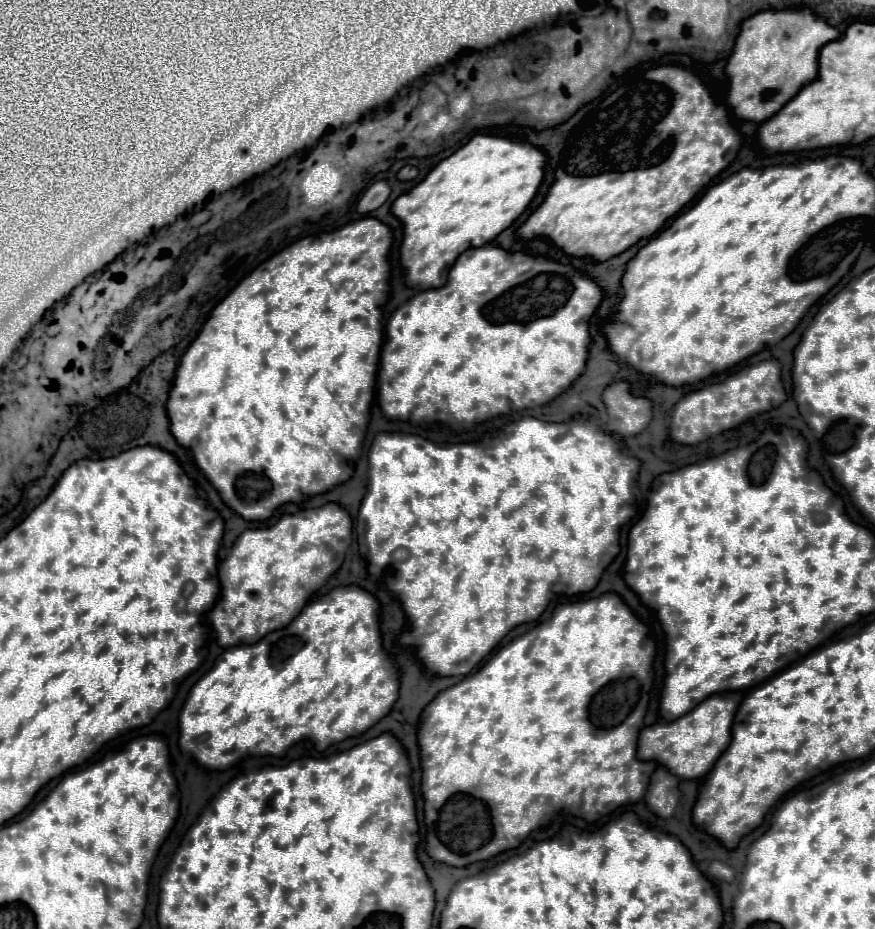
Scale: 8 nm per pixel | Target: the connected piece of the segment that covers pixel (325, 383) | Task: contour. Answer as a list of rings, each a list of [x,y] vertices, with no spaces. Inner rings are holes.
[[[374,217],[358,219],[338,231],[322,233],[316,237],[304,237],[272,259],[264,261],[248,279],[244,279],[230,295],[226,295],[210,313],[208,321],[204,323],[198,337],[188,345],[186,353],[180,359],[180,365],[176,369],[174,385],[168,393],[168,419],[170,419],[170,431],[178,445],[192,451],[196,467],[204,473],[204,477],[214,485],[214,489],[220,493],[222,501],[238,513],[246,521],[266,521],[272,517],[272,511],[276,511],[284,503],[302,503],[308,497],[320,495],[330,491],[330,487],[336,487],[334,473],[338,473],[338,485],[348,481],[354,469],[354,461],[360,453],[360,443],[368,425],[368,411],[374,397],[374,385],[376,385],[376,367],[378,367],[378,355],[384,339],[382,331],[382,313],[380,305],[386,303],[386,281],[388,281],[388,261],[386,255],[392,245],[392,233],[386,225],[382,225]]]

